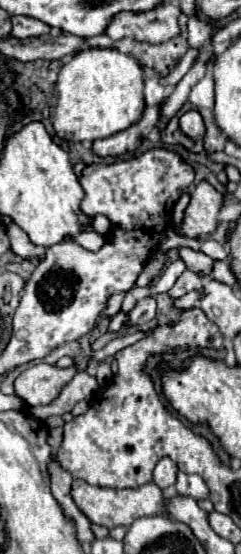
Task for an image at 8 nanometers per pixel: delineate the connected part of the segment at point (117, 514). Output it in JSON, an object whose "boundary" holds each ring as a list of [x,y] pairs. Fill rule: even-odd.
{"boundary":[[[74,479],[72,483],[72,497],[80,511],[96,525],[104,525],[108,529],[112,527],[130,527],[138,517],[146,515],[166,515],[166,501],[162,495],[162,489],[156,483],[144,483],[134,489],[108,489],[108,487],[92,487],[82,479]]]}

